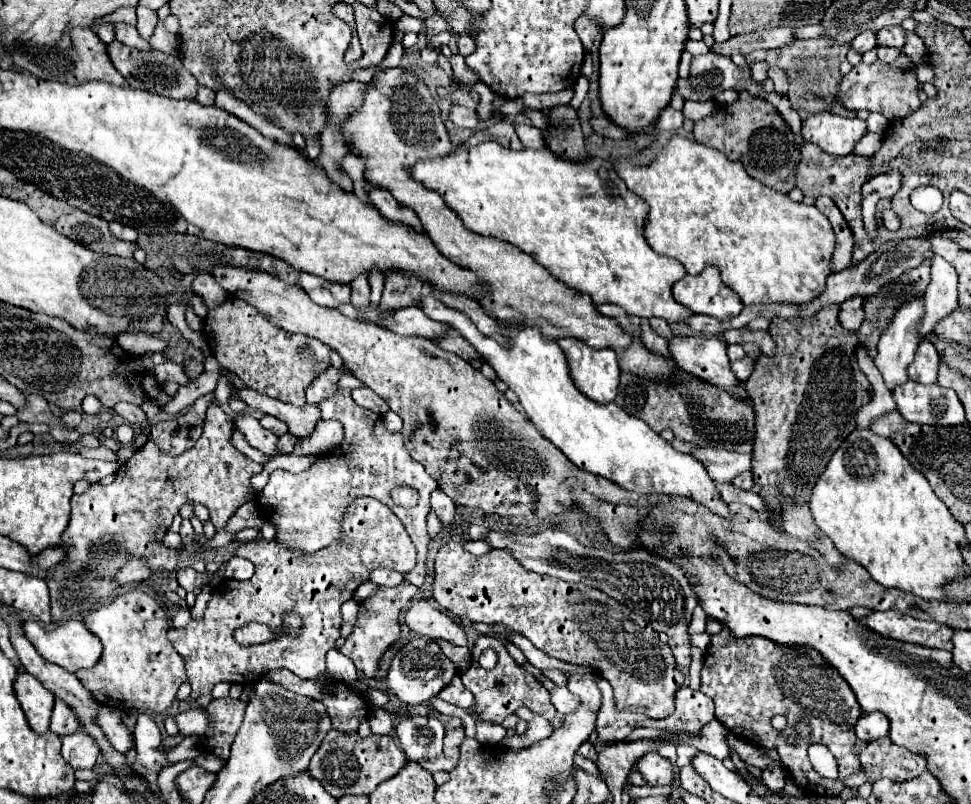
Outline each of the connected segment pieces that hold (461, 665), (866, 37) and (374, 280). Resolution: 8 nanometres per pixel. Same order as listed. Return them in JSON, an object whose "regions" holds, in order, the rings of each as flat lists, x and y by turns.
{"regions":[[[437,640,437,644,441,646,441,652,449,658,449,660,453,660,453,664,457,666,457,670,461,670,461,672,465,672,469,666,471,666,471,652,469,652,469,648,467,646,453,646,453,644,449,644,449,642,445,642,445,640]],[[861,32,857,38,851,40,851,48,859,54,865,54,875,48,875,32]],[[373,272,373,276,371,276,369,284,371,284,371,304,375,304,375,306,377,306,377,304,379,304,379,300,381,300,381,292,383,292,383,276]]]}

